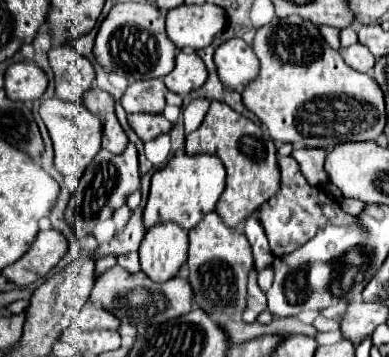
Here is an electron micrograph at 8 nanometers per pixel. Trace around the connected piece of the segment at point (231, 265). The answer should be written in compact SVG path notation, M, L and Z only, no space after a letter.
M213 211L207 217L201 219L201 223L189 231L189 259L187 259L187 279L191 283L193 289L193 301L205 309L211 317L221 315L223 317L233 317L245 311L247 307L247 277L249 271L253 271L253 255L251 255L251 245L247 241L247 237L241 231L229 229L225 227L225 223L221 221L221 217Z

